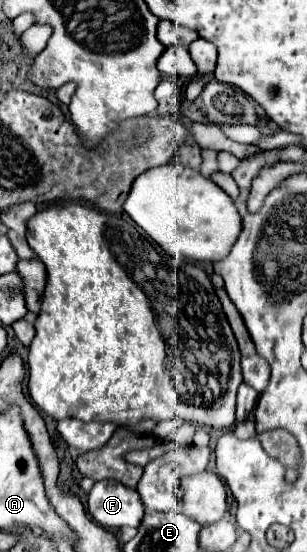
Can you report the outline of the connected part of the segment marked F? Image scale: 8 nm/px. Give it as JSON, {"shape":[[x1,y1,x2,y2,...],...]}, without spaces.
{"shape":[[99,480,93,484,89,498,89,514,107,528,137,528,143,518,143,502,133,488,125,488,117,480]]}

